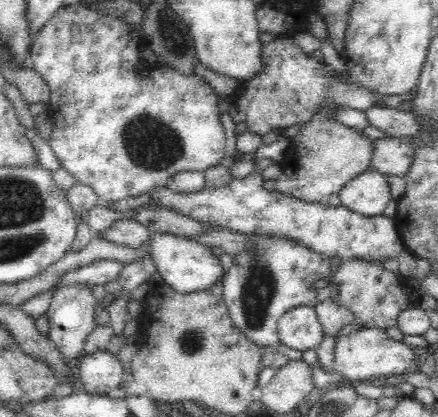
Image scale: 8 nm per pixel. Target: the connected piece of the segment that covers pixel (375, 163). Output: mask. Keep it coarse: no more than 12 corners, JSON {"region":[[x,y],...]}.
{"region":[[403,138],[372,140],[369,167],[406,175],[412,148]]}

